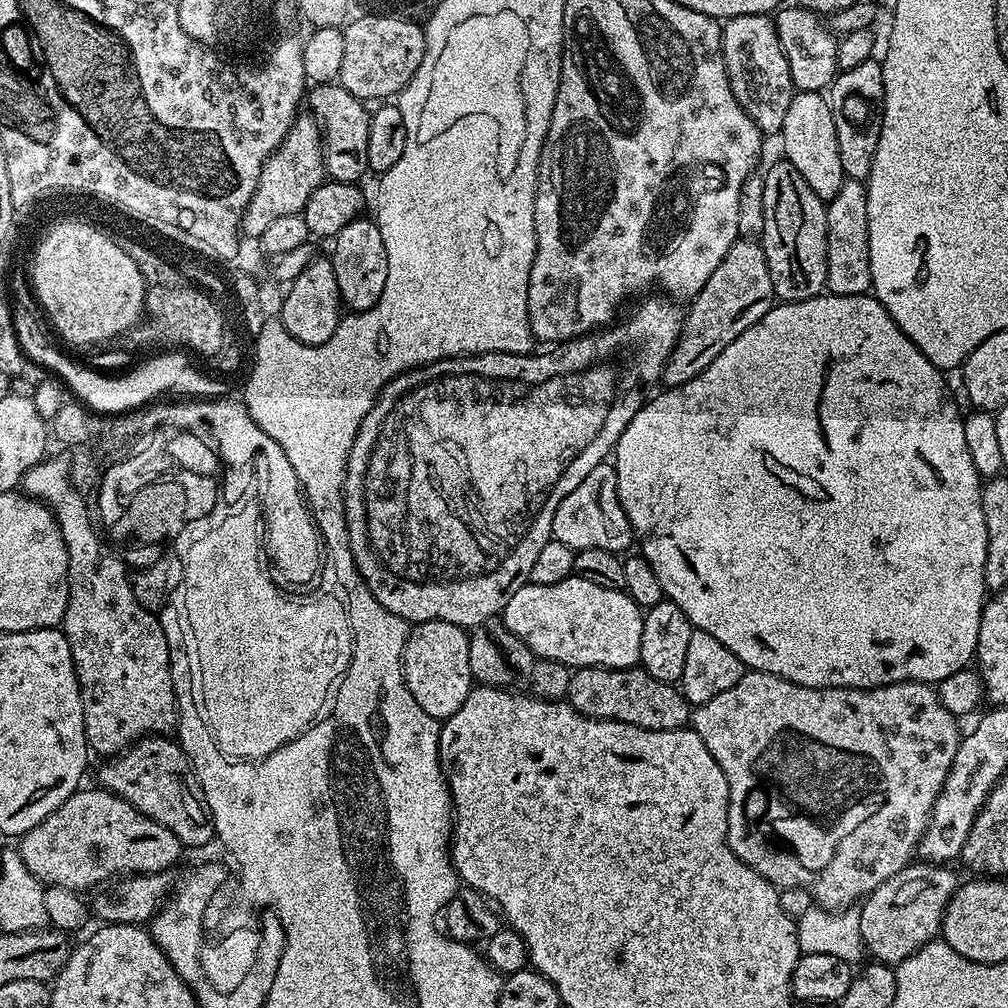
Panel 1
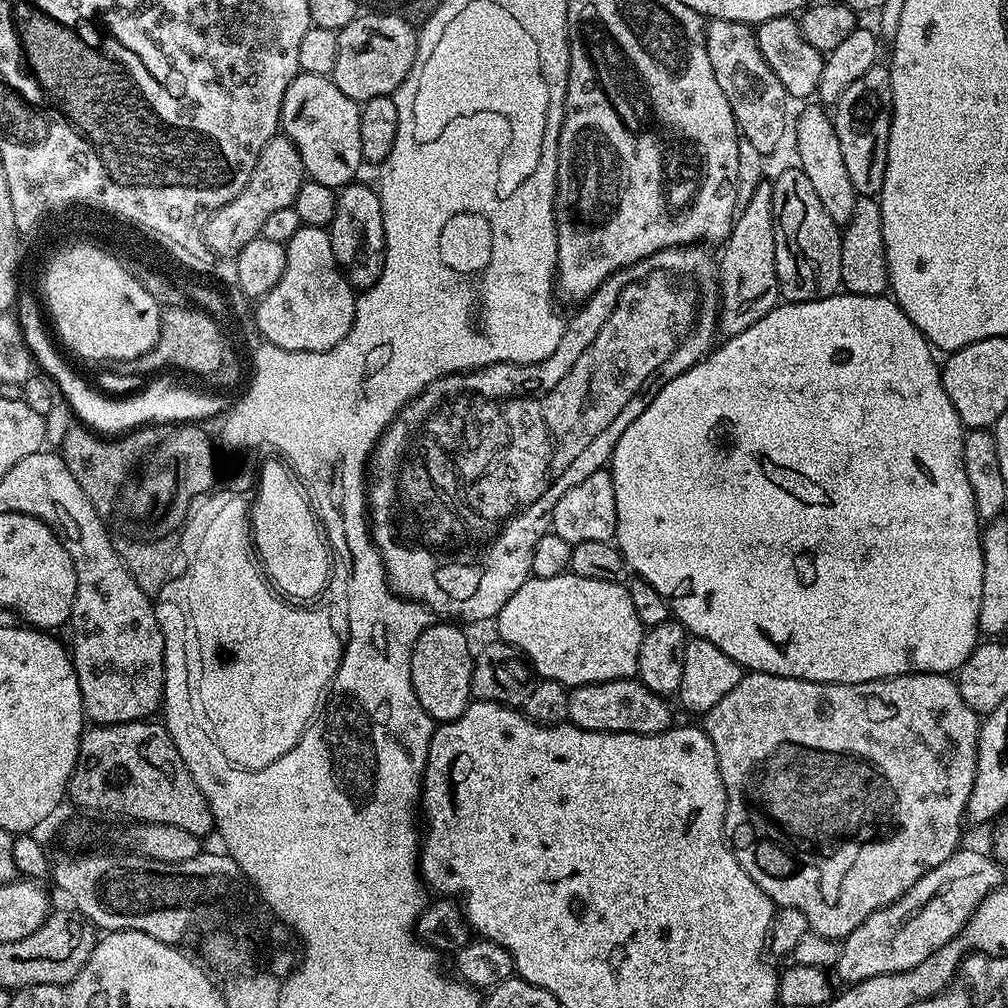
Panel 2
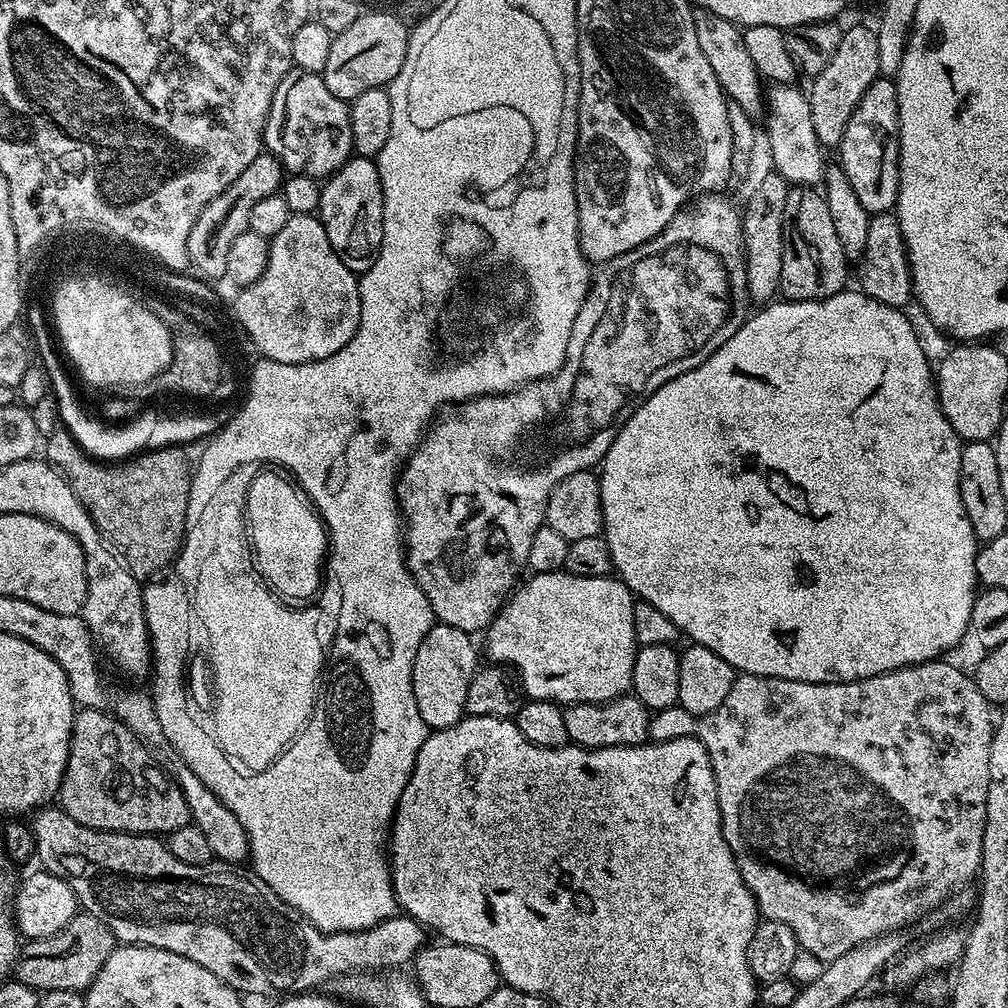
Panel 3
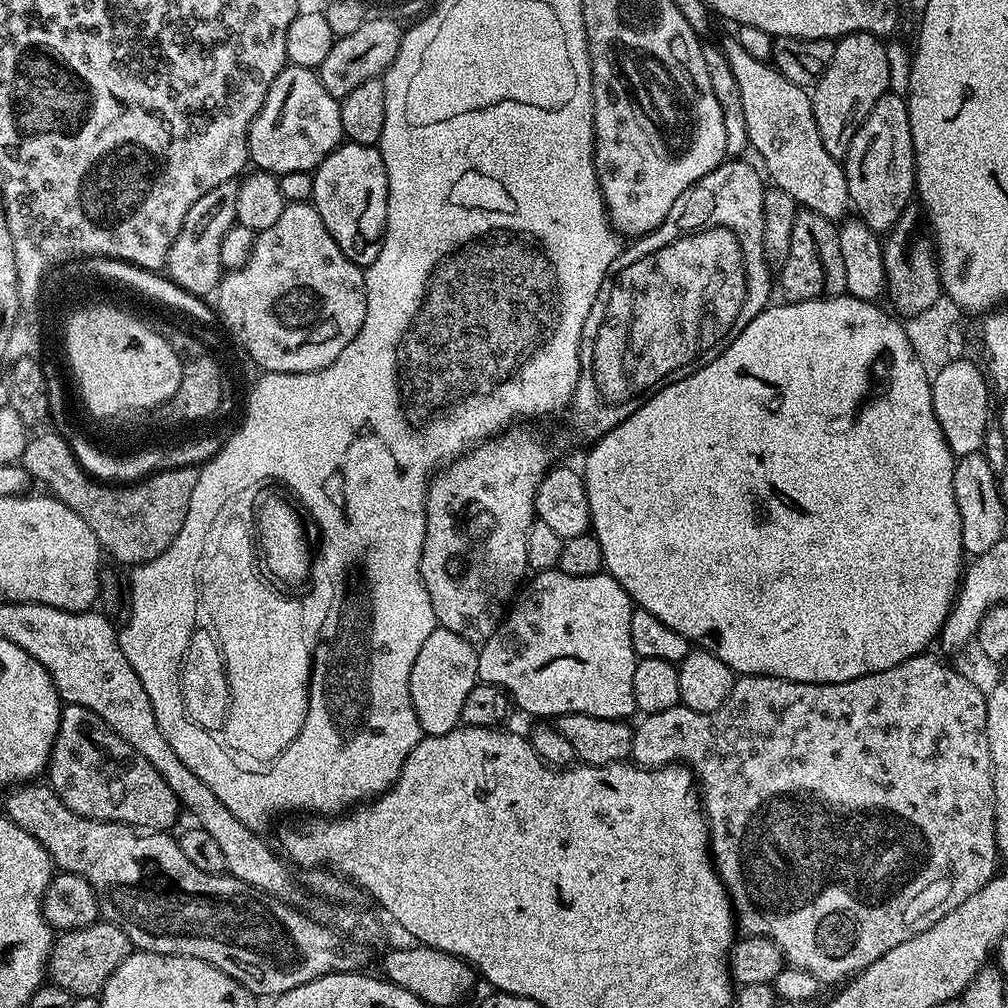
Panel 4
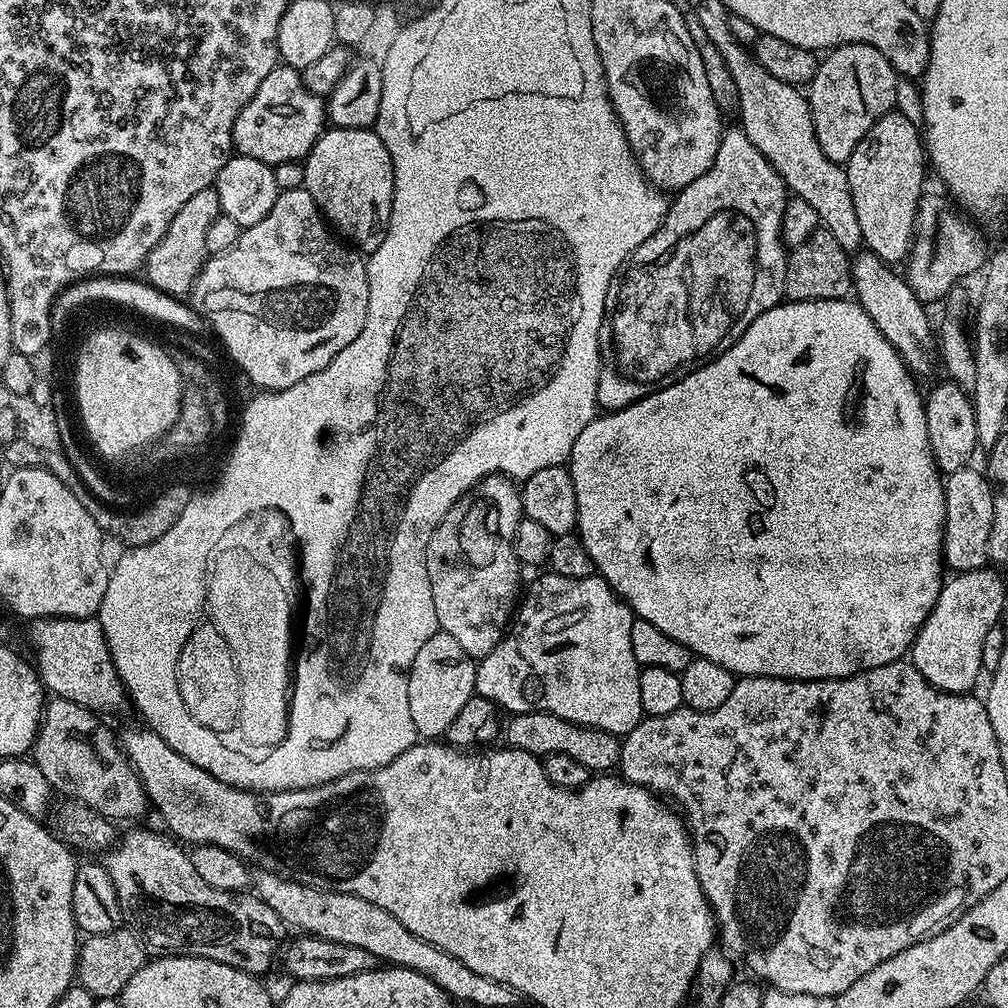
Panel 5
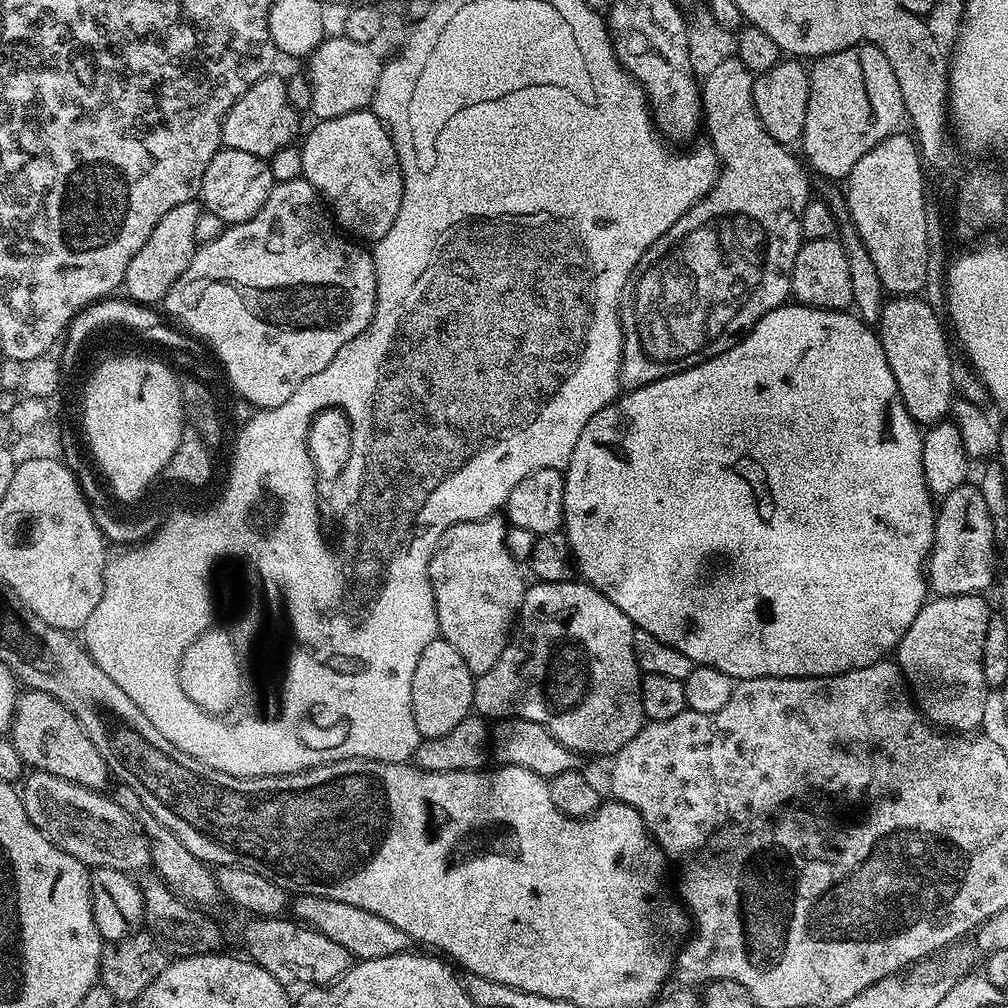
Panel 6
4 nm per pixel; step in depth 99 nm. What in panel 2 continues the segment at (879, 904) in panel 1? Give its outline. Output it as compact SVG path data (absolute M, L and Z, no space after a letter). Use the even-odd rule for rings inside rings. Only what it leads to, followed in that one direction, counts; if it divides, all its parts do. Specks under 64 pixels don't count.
M967 846L961 847L942 866L934 866L906 894L899 896L893 904L887 904L885 908L879 908L862 926L844 937L839 945L840 956L837 958L834 967L834 976L837 981L841 980L841 985L851 986L862 982L866 978L875 976L885 976L895 972L908 972L914 967L927 965L932 955L944 952L948 944L967 924L967 920L974 914L977 906L996 888L1005 883L1005 869L991 855L984 852L975 852Z

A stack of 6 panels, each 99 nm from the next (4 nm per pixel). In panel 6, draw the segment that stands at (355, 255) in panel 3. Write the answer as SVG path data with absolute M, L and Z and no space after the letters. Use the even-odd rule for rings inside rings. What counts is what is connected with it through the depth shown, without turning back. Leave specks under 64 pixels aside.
M371 110L342 114L342 118L330 118L313 125L300 148L303 179L314 186L345 233L361 241L381 240L386 230L394 226L394 218L398 218L404 189L389 125Z

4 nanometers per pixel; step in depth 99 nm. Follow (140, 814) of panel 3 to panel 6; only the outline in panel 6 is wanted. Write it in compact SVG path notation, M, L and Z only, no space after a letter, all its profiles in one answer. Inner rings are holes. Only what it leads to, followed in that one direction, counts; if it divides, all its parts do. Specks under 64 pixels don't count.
M28 690L17 699L10 739L29 769L54 774L87 788L104 790L109 787L108 764L102 754L98 754L98 746L94 746L69 708L62 706L62 702L50 694Z

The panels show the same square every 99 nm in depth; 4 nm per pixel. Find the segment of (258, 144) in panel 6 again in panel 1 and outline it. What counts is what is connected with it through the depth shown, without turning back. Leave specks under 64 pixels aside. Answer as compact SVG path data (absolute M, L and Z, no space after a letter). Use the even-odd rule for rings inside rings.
M338 82L317 84L307 93L306 104L320 125L320 135L324 141L324 170L337 184L356 184L368 172L366 145L370 139L372 121L365 101L347 92Z

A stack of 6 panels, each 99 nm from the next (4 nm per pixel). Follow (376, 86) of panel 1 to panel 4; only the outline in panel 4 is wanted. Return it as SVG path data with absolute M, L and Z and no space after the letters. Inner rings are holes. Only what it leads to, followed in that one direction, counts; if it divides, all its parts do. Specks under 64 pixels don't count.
M371 18L365 21L354 34L346 34L333 39L330 54L326 54L324 61L320 63L318 75L322 86L330 90L335 100L343 100L354 90L354 86L362 86L362 82L383 77L400 49L400 37L402 28L399 28L392 20L378 20Z

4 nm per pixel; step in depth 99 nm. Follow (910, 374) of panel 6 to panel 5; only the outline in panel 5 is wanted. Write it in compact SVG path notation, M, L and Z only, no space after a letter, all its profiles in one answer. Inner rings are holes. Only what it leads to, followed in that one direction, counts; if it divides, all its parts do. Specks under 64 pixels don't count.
M861 250L855 253L852 265L852 292L856 303L861 304L866 310L866 314L870 314L870 318L874 322L874 326L878 326L878 330L882 330L882 334L886 338L886 342L890 342L890 346L894 346L894 350L898 350L898 354L904 359L904 365L908 367L908 371L913 377L928 376L932 372L932 367L938 364L937 337L934 335L934 326L932 330L932 320L928 317L929 309L914 294L914 290L910 287L907 279L900 276L895 267L887 264L882 258L878 258L878 254L867 250Z

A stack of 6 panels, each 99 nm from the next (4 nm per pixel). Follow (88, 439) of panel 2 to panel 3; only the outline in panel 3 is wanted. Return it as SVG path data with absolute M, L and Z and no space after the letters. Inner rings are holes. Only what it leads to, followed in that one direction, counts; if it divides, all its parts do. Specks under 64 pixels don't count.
M65 428L53 431L44 444L45 459L66 478L109 545L120 544L120 512L128 512L132 504L160 504L160 512L168 512L172 520L189 518L190 486L196 462L201 460L205 449L203 441L145 450L121 462L93 458Z

